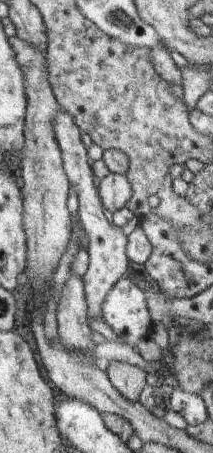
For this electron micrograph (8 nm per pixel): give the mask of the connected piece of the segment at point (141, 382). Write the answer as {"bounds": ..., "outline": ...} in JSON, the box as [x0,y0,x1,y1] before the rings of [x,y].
{"bounds":[105,361,148,401],"outline":[[[110,361],[105,373],[113,387],[131,401],[138,401],[142,389],[147,385],[148,372],[128,362]]]}

